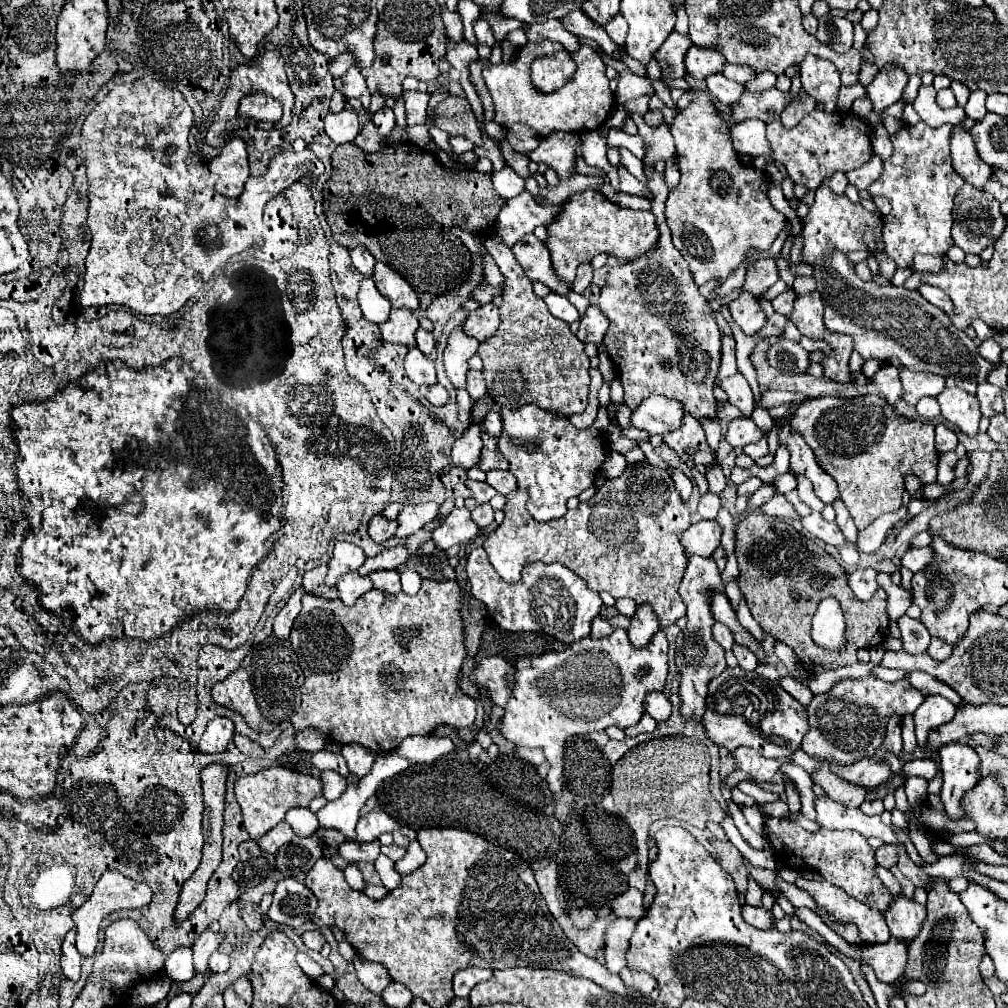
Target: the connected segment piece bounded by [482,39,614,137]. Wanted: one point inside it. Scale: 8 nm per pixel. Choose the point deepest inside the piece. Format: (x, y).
(584, 103)

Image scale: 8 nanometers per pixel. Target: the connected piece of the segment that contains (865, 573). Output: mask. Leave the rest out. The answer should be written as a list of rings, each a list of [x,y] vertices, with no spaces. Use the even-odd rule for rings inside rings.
[[[866,567],[866,569],[856,569],[848,575],[848,585],[854,591],[854,595],[860,601],[868,601],[872,597],[872,593],[878,589],[876,585],[876,569]]]

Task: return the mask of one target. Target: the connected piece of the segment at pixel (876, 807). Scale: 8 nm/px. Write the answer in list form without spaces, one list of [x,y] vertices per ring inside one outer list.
[[[874,799],[874,801],[864,801],[860,805],[862,813],[866,815],[882,815],[884,813],[884,805],[882,805],[882,799]]]

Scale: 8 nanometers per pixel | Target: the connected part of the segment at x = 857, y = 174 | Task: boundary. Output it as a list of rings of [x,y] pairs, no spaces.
[[[874,155],[870,161],[866,161],[862,167],[852,169],[846,173],[848,183],[854,185],[856,189],[868,189],[876,177],[882,173],[882,159],[878,155]]]

